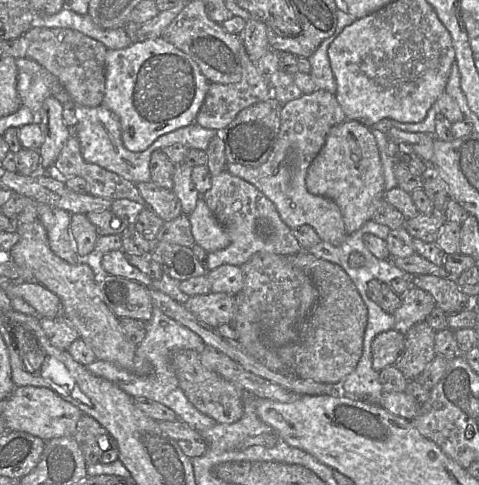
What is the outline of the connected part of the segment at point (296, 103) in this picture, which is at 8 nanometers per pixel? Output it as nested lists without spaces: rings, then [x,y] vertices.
[[[324,90],[303,94],[282,106],[278,137],[265,163],[258,167],[228,163],[226,170],[261,191],[275,205],[280,218],[291,229],[309,225],[322,241],[339,245],[347,235],[341,211],[333,200],[308,192],[306,175],[312,161],[324,146],[331,128],[346,119],[335,94]]]

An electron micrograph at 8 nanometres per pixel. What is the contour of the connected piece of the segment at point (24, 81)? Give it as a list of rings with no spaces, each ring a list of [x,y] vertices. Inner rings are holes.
[[[28,57],[16,58],[16,89],[23,106],[37,114],[46,98],[64,89],[57,77],[37,61]]]

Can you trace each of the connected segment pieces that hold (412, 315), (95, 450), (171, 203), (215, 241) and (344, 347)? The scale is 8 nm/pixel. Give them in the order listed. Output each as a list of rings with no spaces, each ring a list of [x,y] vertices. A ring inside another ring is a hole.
[[[414,285],[401,296],[401,305],[393,313],[394,328],[405,334],[414,324],[425,321],[436,307],[433,296]]]
[[[83,413],[77,422],[73,437],[83,453],[86,465],[99,462],[103,452],[110,448],[107,438],[100,436],[110,438],[111,435],[98,421]]]
[[[152,181],[137,183],[136,187],[146,205],[164,222],[182,214],[181,202],[172,190],[165,189]]]
[[[202,196],[188,218],[195,244],[208,253],[222,250],[230,244],[228,234],[214,217]]]
[[[301,251],[287,255],[289,263],[303,270],[314,283],[318,300],[301,329],[293,373],[300,378],[339,384],[357,366],[362,351],[368,310],[355,285],[337,264]]]

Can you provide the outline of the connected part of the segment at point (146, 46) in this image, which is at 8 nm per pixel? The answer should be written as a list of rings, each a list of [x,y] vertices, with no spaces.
[[[160,36],[123,49],[108,49],[102,105],[118,117],[125,147],[142,152],[158,137],[195,123],[209,85],[198,64]]]

